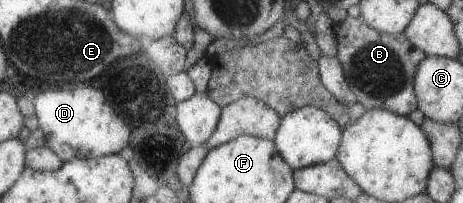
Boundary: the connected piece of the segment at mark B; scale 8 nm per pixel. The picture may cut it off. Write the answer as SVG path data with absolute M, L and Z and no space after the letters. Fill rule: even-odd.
M348 16L335 28L335 34L338 48L336 57L343 65L351 90L366 110L385 109L406 117L417 110L414 78L419 63L427 56L405 36L404 32L379 32L372 29L363 17Z

